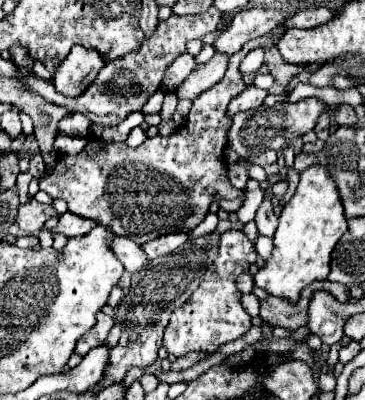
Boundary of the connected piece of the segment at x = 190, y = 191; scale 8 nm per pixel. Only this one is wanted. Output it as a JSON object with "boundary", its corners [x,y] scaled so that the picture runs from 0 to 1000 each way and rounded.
{"boundary":[[[729,98],[679,103],[663,118],[663,128],[652,128],[630,143],[625,173],[619,173],[619,188],[608,193],[608,203],[526,253],[532,263],[515,283],[510,308],[499,313],[499,323],[482,323],[466,343],[427,338],[416,348],[400,348],[373,373],[356,373],[345,358],[285,358],[268,348],[252,348],[252,353],[241,353],[241,363],[230,368],[225,383],[170,388],[153,408],[153,418],[142,423],[142,433],[110,443],[110,473],[126,478],[148,498],[175,498],[186,508],[192,533],[252,548],[318,588],[345,588],[345,593],[367,598],[378,613],[389,613],[411,598],[427,598],[438,588],[526,578],[570,538],[581,488],[603,488],[608,498],[647,498],[663,488],[663,478],[652,478],[630,463],[625,428],[619,428],[614,368],[625,358],[625,318],[636,318],[636,298],[619,288],[619,278],[625,278],[625,258],[647,238],[658,238],[674,218],[652,183],[658,153],[718,108],[729,108]]]}

